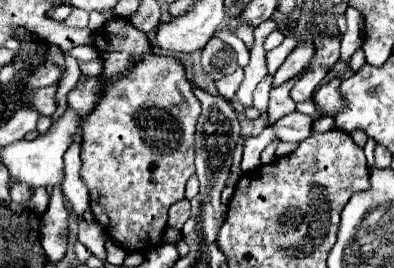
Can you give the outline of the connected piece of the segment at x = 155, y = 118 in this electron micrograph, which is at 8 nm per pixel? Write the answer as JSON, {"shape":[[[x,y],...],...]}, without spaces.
{"shape":[[[117,18],[117,20],[111,20],[109,22],[109,40],[105,38],[105,32],[95,32],[95,46],[97,46],[97,52],[99,52],[99,58],[103,62],[103,74],[105,78],[115,78],[115,74],[121,70],[121,68],[127,68],[129,64],[129,58],[137,58],[137,64],[129,68],[129,74],[121,80],[115,80],[115,82],[109,82],[107,86],[107,96],[101,98],[101,102],[97,104],[97,108],[91,112],[91,116],[85,116],[83,118],[83,144],[81,144],[81,160],[83,160],[83,166],[81,166],[81,178],[83,182],[87,184],[89,188],[89,198],[91,198],[91,210],[95,214],[95,220],[101,224],[101,228],[119,244],[123,246],[127,252],[151,252],[155,248],[161,246],[161,238],[165,234],[165,228],[167,228],[167,210],[173,202],[179,202],[183,200],[185,196],[185,184],[187,180],[195,174],[195,124],[197,124],[197,118],[199,118],[199,100],[195,98],[195,94],[191,92],[191,82],[185,78],[185,70],[183,66],[173,60],[173,58],[165,58],[165,56],[155,56],[151,52],[151,42],[147,40],[147,36],[143,32],[139,32],[137,28],[133,28],[125,18]]]}

